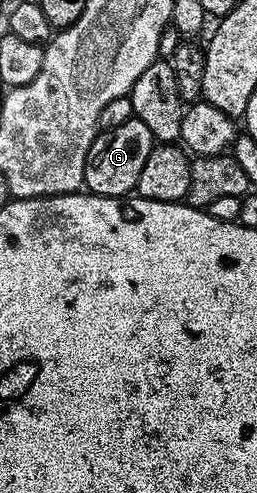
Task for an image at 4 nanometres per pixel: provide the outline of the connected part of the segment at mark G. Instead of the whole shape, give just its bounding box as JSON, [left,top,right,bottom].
[83,115,156,198]

